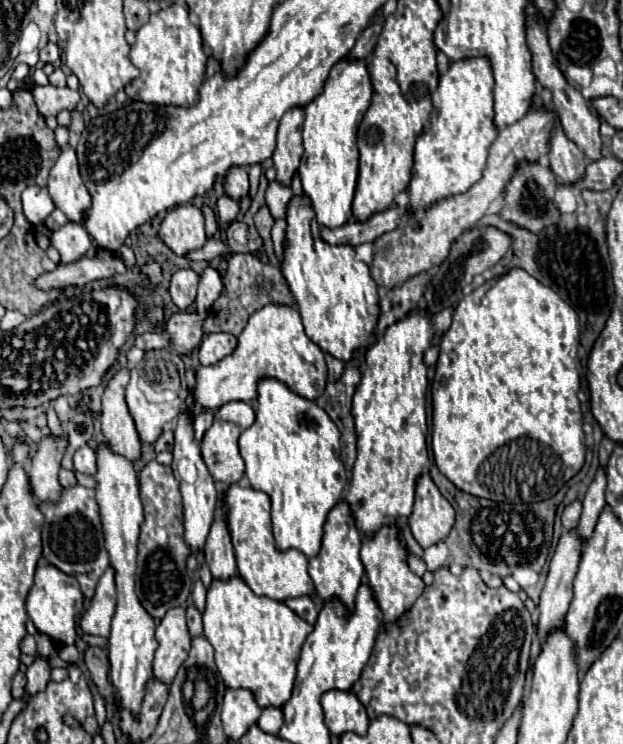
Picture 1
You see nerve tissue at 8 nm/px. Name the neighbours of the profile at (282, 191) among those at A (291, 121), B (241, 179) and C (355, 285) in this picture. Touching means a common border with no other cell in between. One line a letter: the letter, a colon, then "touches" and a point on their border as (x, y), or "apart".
A: touches (281, 182)
B: apart
C: touches (285, 206)

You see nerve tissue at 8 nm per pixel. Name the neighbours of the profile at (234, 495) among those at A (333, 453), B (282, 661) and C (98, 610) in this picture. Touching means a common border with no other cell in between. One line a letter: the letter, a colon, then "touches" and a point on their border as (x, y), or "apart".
A: touches (272, 524)
B: touches (255, 592)
C: apart

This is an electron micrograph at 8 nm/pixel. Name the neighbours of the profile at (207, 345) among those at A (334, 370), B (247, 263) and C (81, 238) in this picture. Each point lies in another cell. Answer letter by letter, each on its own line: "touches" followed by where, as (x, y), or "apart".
A: apart
B: touches (222, 332)
C: apart

